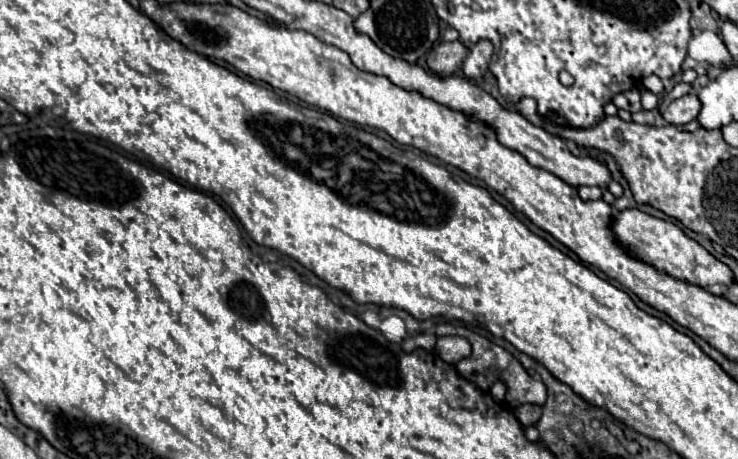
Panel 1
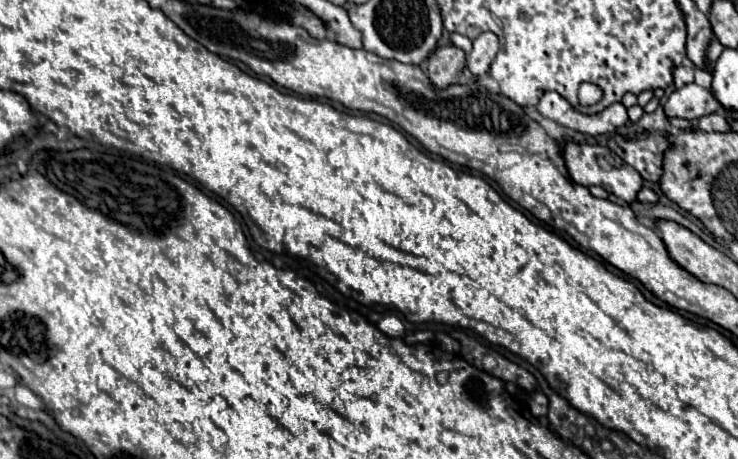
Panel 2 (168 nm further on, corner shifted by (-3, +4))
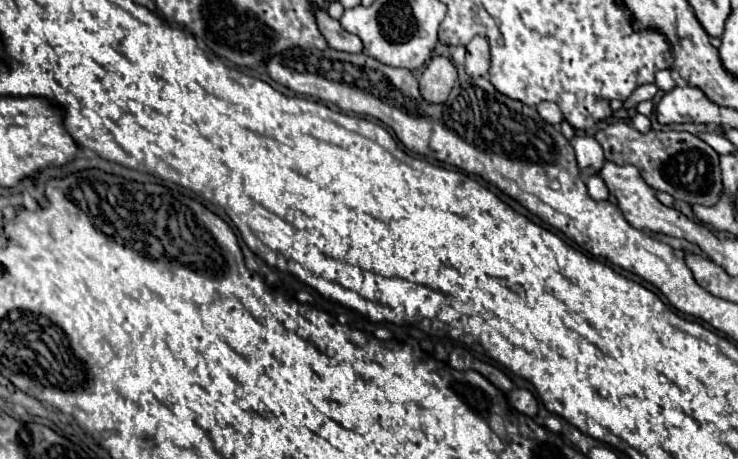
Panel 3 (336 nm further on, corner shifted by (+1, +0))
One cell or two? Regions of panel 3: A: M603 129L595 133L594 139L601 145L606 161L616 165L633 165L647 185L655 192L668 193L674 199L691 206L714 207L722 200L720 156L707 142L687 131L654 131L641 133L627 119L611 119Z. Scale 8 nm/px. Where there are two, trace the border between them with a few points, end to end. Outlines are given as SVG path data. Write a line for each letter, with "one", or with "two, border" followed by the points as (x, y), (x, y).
A: one

